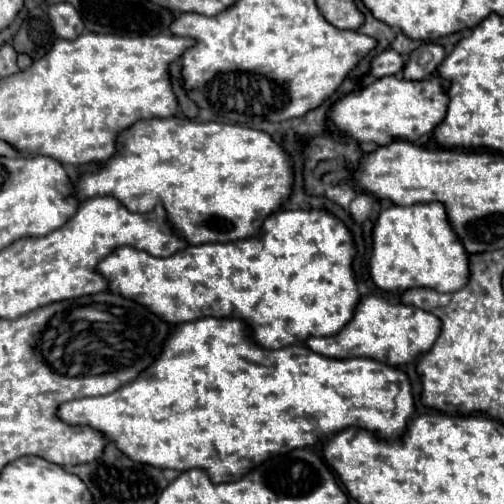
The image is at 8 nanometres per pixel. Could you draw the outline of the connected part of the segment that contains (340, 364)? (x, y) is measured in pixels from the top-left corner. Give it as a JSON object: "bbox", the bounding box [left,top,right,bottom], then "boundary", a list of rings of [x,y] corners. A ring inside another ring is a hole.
{"bbox":[57,318,415,484],"boundary":[[[199,318],[193,322],[183,322],[175,326],[175,332],[171,332],[171,336],[167,336],[167,344],[163,344],[163,352],[159,354],[159,360],[155,360],[155,364],[151,364],[151,368],[147,368],[147,372],[141,372],[135,380],[131,380],[131,384],[125,384],[123,388],[117,388],[111,394],[105,396],[93,396],[93,398],[79,398],[79,400],[71,400],[71,402],[63,402],[57,408],[57,416],[59,420],[63,420],[65,424],[71,426],[89,426],[95,428],[99,432],[103,432],[103,436],[111,442],[115,442],[115,446],[131,460],[139,462],[139,464],[151,464],[155,468],[173,468],[179,472],[191,470],[191,468],[201,468],[209,474],[209,480],[213,484],[221,484],[221,482],[235,482],[241,480],[251,468],[255,468],[257,464],[269,460],[271,456],[283,454],[283,452],[291,452],[295,448],[305,448],[307,444],[313,446],[313,442],[331,436],[331,432],[339,432],[345,426],[359,426],[365,430],[375,432],[381,438],[399,438],[405,428],[407,422],[411,420],[415,406],[413,406],[413,394],[411,394],[411,384],[405,372],[395,370],[387,364],[381,364],[377,360],[371,358],[347,358],[347,360],[335,360],[335,358],[327,358],[321,354],[315,354],[313,350],[309,350],[305,344],[293,344],[293,346],[285,346],[279,350],[265,350],[261,346],[257,346],[251,336],[249,336],[249,328],[243,324],[243,320],[235,320],[235,318]]]}

